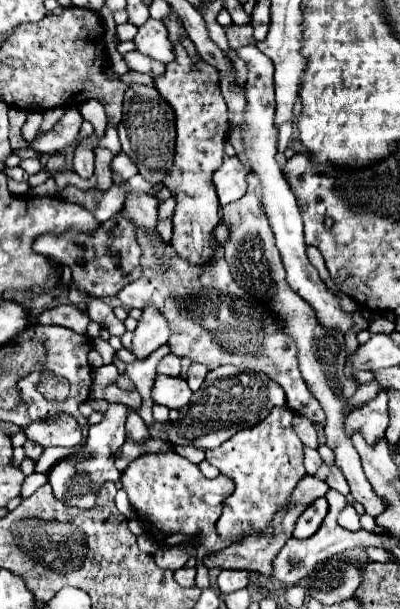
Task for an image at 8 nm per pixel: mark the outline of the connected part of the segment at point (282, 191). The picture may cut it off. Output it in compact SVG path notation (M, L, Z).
M254 45L248 47L240 47L236 49L236 53L246 61L248 65L248 81L246 81L246 115L244 115L244 125L242 127L242 137L244 137L244 147L246 147L246 155L252 163L252 169L258 173L260 181L262 181L262 191L264 191L264 211L268 215L270 227L274 231L276 237L276 247L280 251L284 269L286 269L286 281L290 285L290 289L294 289L294 293L298 293L316 313L318 323L324 329L332 329L336 333L348 335L354 327L352 315L348 311L342 309L338 297L334 293L328 291L328 287L322 283L322 279L318 277L318 271L312 267L312 263L306 257L306 243L304 243L304 233L302 233L302 215L296 203L294 193L290 191L290 185L284 177L284 173L280 171L278 163L276 163L276 139L278 139L278 129L274 127L274 67L270 63L270 59L258 51Z

